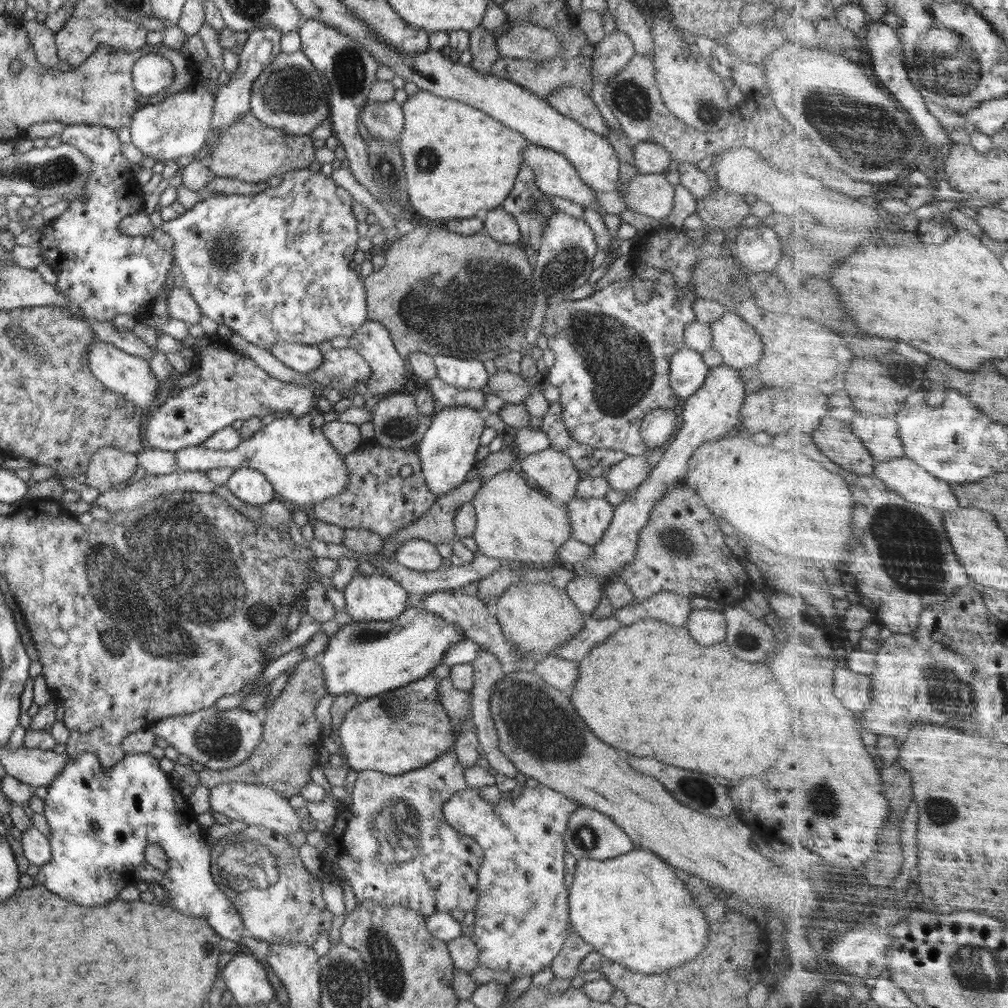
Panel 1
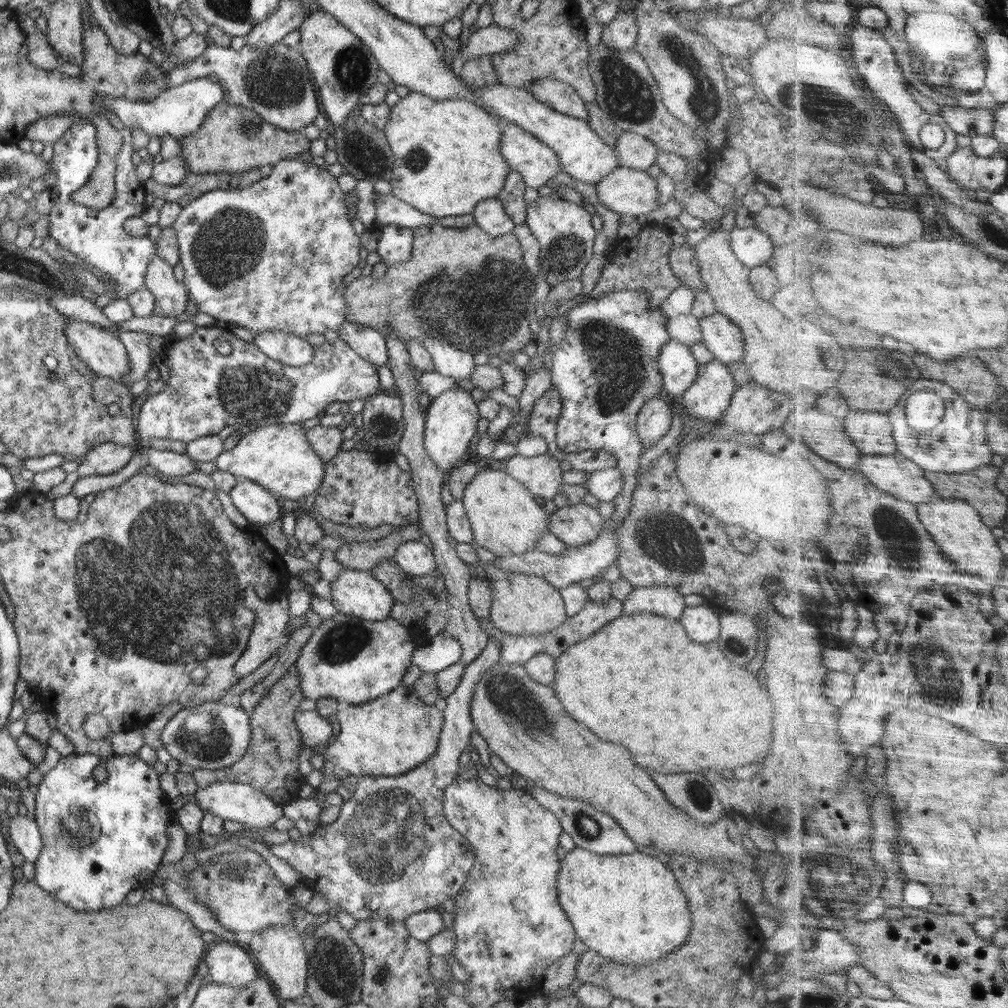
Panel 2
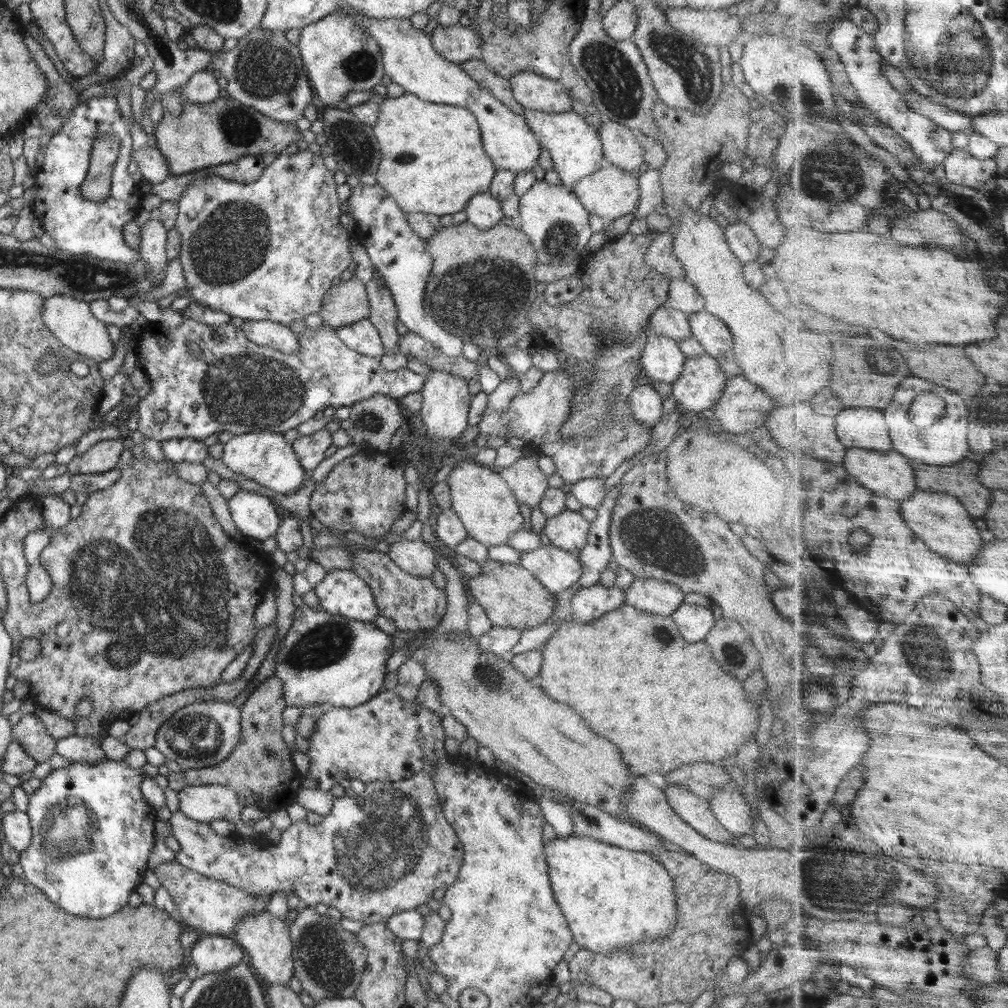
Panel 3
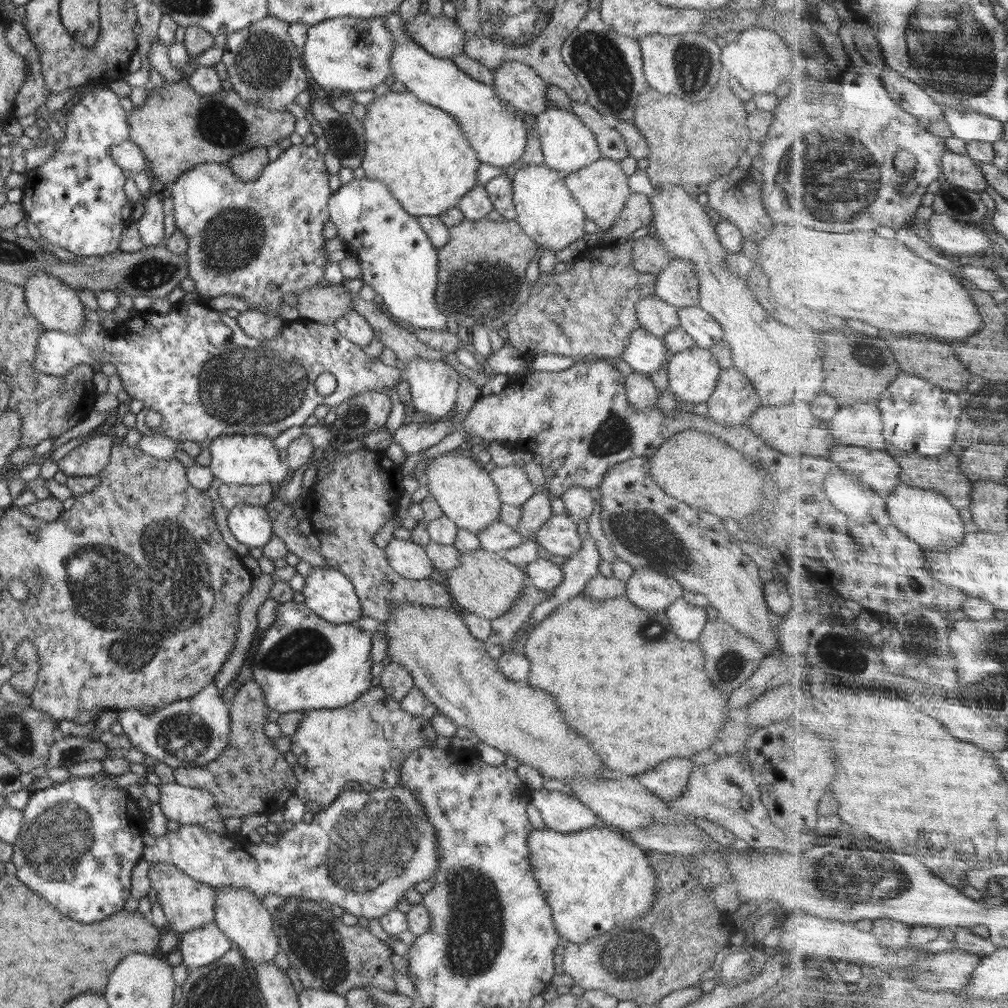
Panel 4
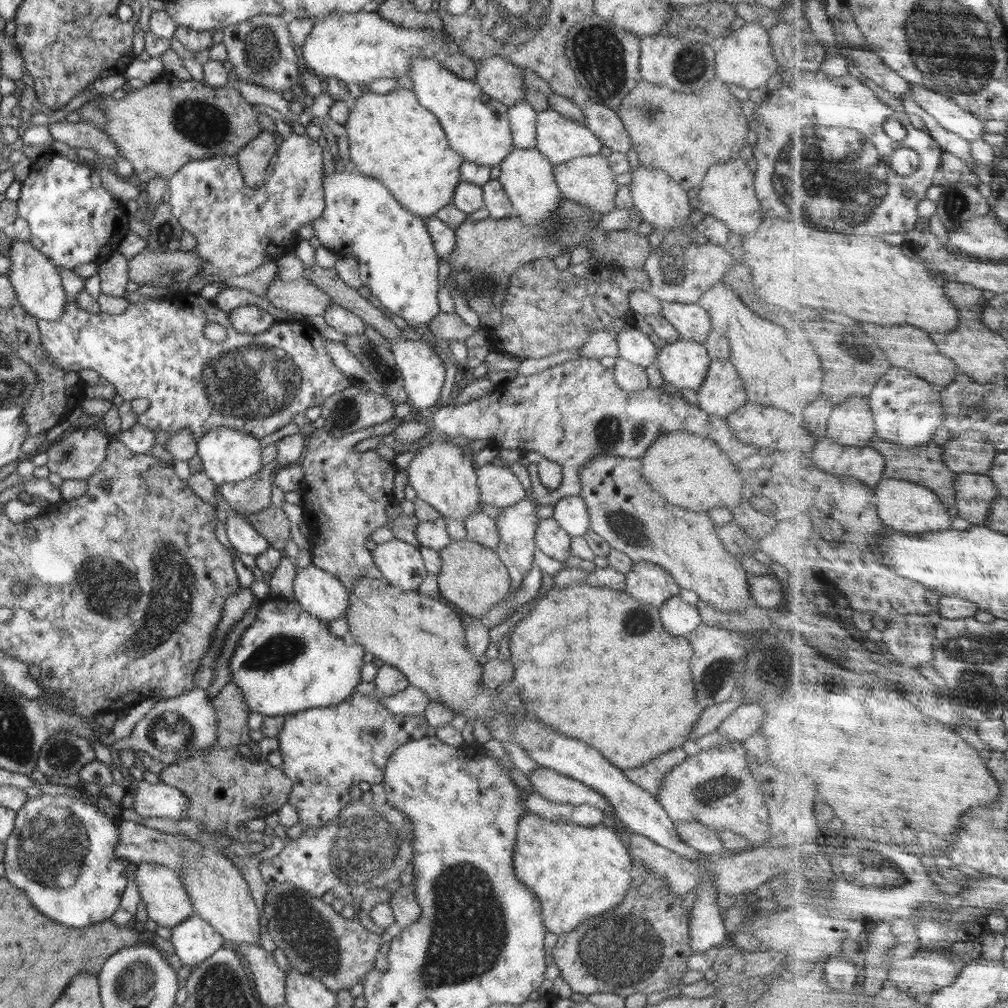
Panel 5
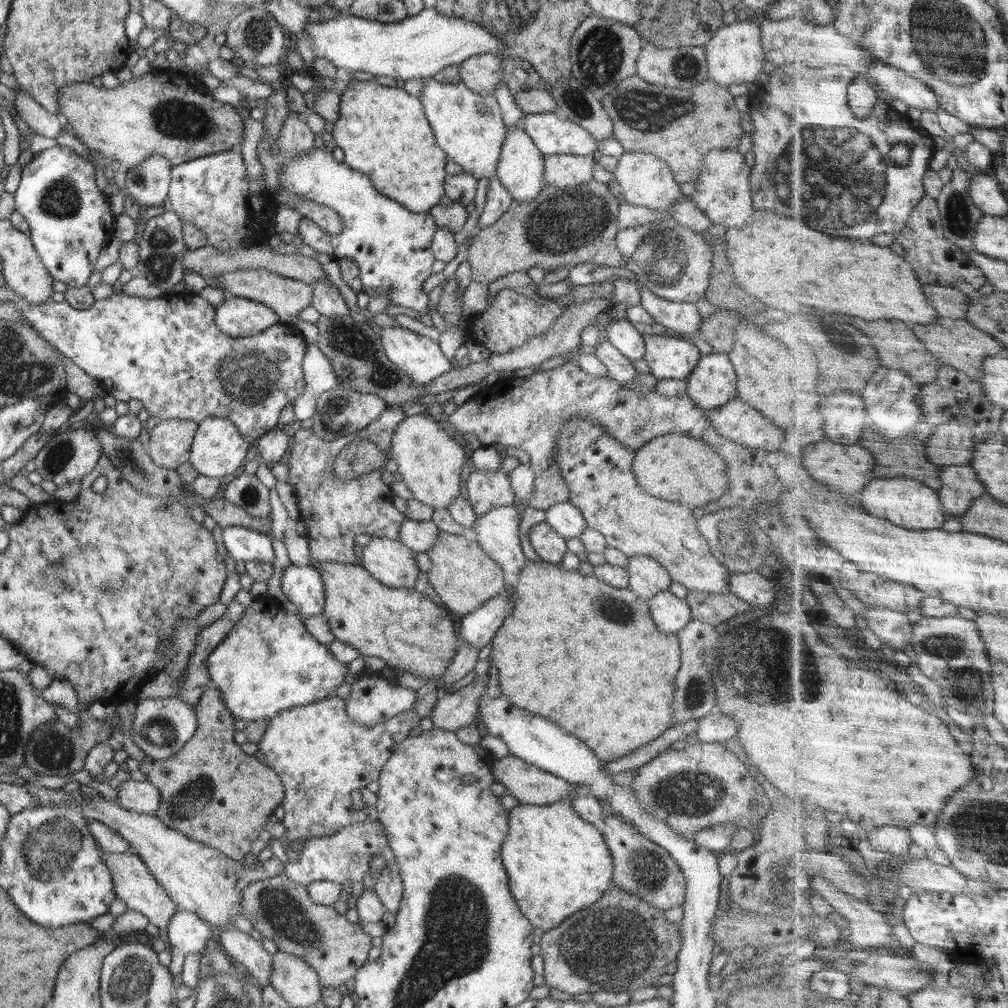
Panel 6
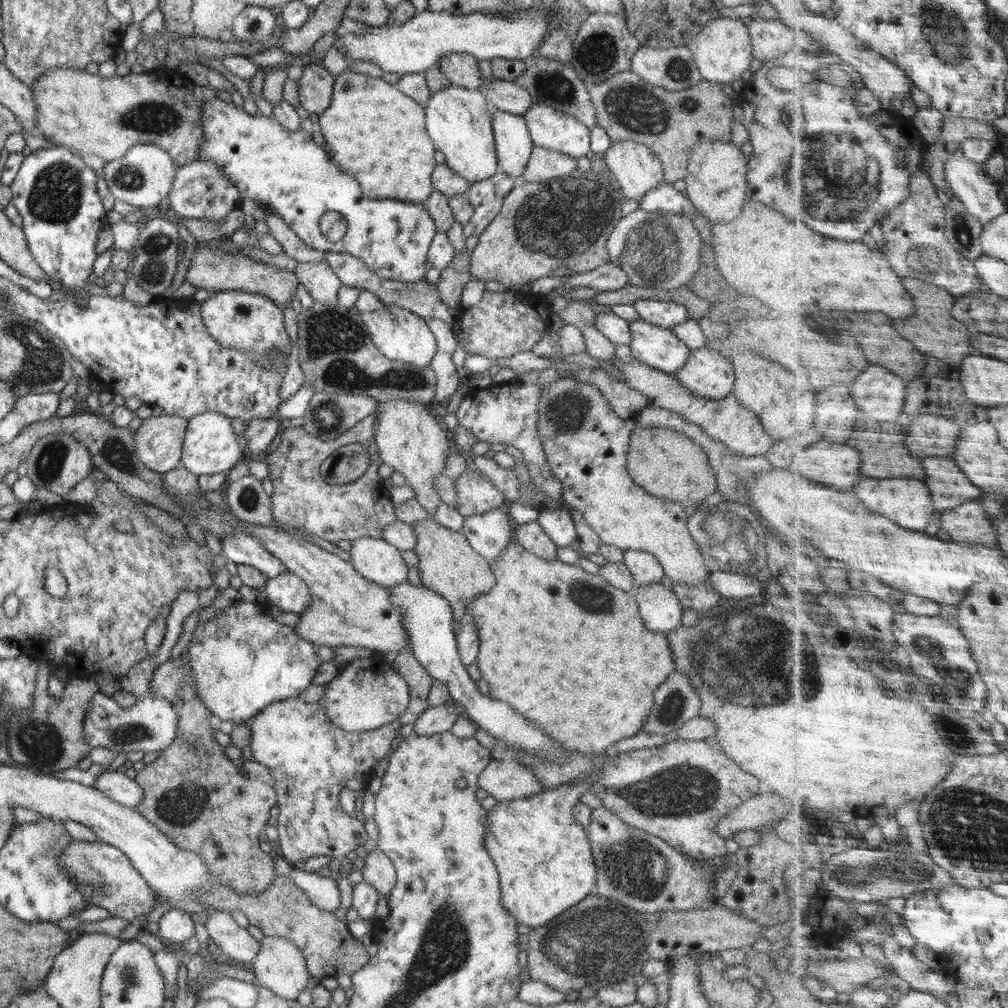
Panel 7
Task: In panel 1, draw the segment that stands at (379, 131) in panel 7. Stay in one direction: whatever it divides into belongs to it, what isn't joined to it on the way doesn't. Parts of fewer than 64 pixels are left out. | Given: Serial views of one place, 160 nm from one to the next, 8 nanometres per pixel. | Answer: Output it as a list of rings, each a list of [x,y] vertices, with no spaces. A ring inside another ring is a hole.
[[[421,90],[404,104],[404,131],[400,134],[399,152],[404,159],[408,196],[418,219],[446,222],[456,218],[474,218],[482,210],[501,207],[514,186],[520,167],[524,165],[524,150],[531,144],[524,136],[487,116],[484,112],[458,100],[448,100]]]

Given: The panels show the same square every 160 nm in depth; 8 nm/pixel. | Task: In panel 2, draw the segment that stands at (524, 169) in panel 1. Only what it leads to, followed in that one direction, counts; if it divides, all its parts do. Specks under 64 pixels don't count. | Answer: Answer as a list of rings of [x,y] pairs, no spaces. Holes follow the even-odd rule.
[[[516,171],[506,175],[504,188],[495,196],[502,203],[505,212],[512,218],[514,225],[526,224],[527,202],[524,201],[525,182]]]

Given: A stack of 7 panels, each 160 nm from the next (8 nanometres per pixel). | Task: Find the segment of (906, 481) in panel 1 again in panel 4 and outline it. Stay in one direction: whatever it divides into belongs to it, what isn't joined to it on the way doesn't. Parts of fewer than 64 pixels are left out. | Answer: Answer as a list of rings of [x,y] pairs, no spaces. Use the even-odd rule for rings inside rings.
[[[838,443],[830,453],[829,459],[840,466],[840,468],[846,469],[848,472],[858,476],[867,487],[878,491],[886,499],[896,488],[903,484],[901,480],[901,464],[886,450],[874,450],[866,447]]]

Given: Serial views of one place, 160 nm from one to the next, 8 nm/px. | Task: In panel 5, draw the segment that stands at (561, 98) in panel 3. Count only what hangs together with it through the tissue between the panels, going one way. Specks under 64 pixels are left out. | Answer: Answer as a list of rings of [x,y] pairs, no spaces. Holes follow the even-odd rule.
[[[493,56],[476,60],[476,82],[482,92],[509,108],[526,102],[522,68],[505,58]]]

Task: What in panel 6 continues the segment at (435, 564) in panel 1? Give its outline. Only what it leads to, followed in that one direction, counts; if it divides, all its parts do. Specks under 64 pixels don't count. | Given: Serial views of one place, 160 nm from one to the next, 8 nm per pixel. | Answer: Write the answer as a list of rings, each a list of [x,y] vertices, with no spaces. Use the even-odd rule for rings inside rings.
[[[372,537],[363,546],[361,564],[381,584],[391,588],[413,588],[420,569],[416,553],[398,539]]]

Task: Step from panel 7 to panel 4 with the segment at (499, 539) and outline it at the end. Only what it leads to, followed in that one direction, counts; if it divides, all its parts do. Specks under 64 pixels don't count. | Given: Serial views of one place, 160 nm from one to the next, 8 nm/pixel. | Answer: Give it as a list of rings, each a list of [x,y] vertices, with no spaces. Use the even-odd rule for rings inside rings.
[[[543,489],[534,493],[520,507],[522,516],[515,531],[519,532],[526,539],[528,539],[528,535],[532,534],[532,532],[537,533],[541,525],[553,515],[550,504],[551,499],[548,492]],[[526,580],[524,590],[520,594],[520,598],[514,602],[509,611],[506,611],[504,616],[496,618],[491,622],[489,644],[510,644],[517,632],[524,627],[534,610],[535,606],[540,605],[540,602],[545,600],[543,592],[540,592]]]

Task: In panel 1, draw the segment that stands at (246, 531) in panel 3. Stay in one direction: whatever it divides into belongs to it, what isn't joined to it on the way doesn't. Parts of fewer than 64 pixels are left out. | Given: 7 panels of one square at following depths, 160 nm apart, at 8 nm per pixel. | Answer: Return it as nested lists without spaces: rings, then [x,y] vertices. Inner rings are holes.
[[[252,468],[234,469],[226,485],[236,498],[252,506],[261,506],[278,497],[272,483]]]

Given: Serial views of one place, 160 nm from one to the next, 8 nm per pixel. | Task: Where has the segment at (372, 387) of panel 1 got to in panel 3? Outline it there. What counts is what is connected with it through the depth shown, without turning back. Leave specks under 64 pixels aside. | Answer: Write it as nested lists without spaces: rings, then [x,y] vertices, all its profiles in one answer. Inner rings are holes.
[[[369,318],[342,325],[335,331],[340,340],[343,340],[348,348],[354,349],[358,354],[379,359],[385,354],[378,329]]]

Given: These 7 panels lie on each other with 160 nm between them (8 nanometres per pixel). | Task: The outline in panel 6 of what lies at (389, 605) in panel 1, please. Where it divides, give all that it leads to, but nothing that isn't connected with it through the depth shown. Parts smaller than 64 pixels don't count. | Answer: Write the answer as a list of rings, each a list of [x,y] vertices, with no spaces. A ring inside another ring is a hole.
[[[291,564],[284,570],[280,584],[282,592],[298,608],[300,616],[322,615],[326,593],[322,576],[316,568]]]

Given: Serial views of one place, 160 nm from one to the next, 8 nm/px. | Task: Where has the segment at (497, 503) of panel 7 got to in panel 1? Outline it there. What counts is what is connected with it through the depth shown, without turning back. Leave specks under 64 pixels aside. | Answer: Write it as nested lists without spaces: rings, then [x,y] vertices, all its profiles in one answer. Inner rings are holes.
[[[548,447],[546,450],[535,452],[534,454],[521,456],[520,470],[527,474],[540,486],[554,501],[559,503],[567,502],[574,498],[578,481],[583,477],[582,472],[576,468],[572,459],[562,451]]]

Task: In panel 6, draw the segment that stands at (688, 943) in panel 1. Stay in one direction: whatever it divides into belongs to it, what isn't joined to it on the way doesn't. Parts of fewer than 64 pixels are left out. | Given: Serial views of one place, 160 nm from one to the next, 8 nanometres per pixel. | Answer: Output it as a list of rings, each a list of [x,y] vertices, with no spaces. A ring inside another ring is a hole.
[[[578,786],[578,794],[552,804],[520,803],[507,816],[510,830],[500,854],[510,874],[508,884],[522,914],[544,931],[594,904],[612,886],[613,858],[601,829],[582,820],[573,809],[573,800],[584,793],[584,786]]]

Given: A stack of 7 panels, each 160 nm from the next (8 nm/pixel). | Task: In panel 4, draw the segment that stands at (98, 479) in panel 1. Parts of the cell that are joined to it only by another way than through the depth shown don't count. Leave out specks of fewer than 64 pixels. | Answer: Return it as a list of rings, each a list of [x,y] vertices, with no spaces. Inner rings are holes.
[[[94,432],[88,437],[82,446],[88,448],[88,453],[78,456],[67,453],[57,463],[58,468],[69,476],[97,476],[97,474],[108,464],[111,448],[114,444],[112,437],[100,435]]]

